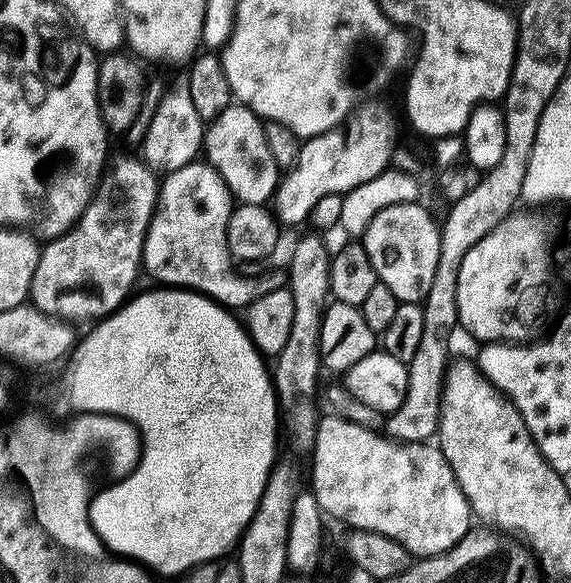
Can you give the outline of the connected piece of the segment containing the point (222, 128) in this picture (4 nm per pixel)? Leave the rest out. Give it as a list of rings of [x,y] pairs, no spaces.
[[[234,101],[231,102],[228,109],[224,109],[224,113],[220,113],[220,117],[209,120],[204,131],[204,155],[210,166],[220,173],[220,177],[226,182],[226,187],[229,188],[231,196],[239,204],[257,203],[266,205],[269,204],[269,199],[271,202],[280,182],[280,168],[274,160],[272,149],[269,148],[269,142],[265,137],[263,120],[251,107]]]

